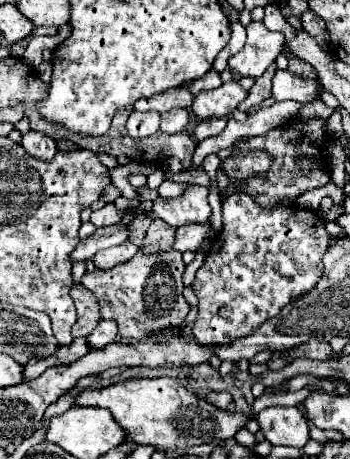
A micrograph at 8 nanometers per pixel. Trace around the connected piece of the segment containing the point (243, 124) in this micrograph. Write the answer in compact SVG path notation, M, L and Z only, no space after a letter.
M285 101L285 103L275 103L271 107L265 107L257 113L251 113L245 121L229 119L229 125L225 127L225 131L221 135L207 137L197 145L197 149L193 153L193 167L199 167L201 161L209 153L217 153L223 147L233 147L233 143L239 139L251 139L255 135L265 135L269 129L285 125L287 121L291 121L297 115L297 111L301 107L305 107L307 104Z

